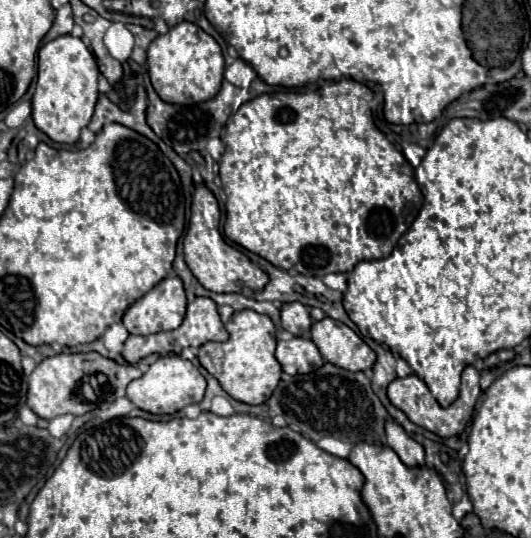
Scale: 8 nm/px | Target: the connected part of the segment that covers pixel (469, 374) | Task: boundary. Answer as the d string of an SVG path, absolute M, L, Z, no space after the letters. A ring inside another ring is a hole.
M469 365L465 367L463 371L463 383L461 383L461 393L457 397L457 401L453 401L449 407L439 407L439 403L433 399L431 393L425 393L421 395L421 379L417 375L409 375L405 379L395 379L389 383L387 387L387 397L389 401L401 409L415 425L421 425L423 429L439 435L439 437L455 437L459 433L463 433L463 429L467 427L467 421L471 419L473 415L473 409L475 409L475 403L479 399L479 393L481 393L481 387L479 387L479 377L481 373Z

